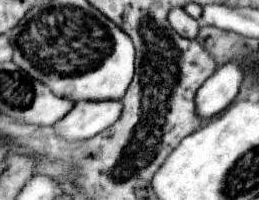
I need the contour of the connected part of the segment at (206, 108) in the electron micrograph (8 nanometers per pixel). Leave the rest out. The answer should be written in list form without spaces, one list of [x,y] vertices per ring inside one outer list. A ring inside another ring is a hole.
[[[227,62],[215,70],[215,74],[197,90],[195,112],[199,120],[207,120],[223,112],[237,96],[241,86],[241,66],[237,62]]]

